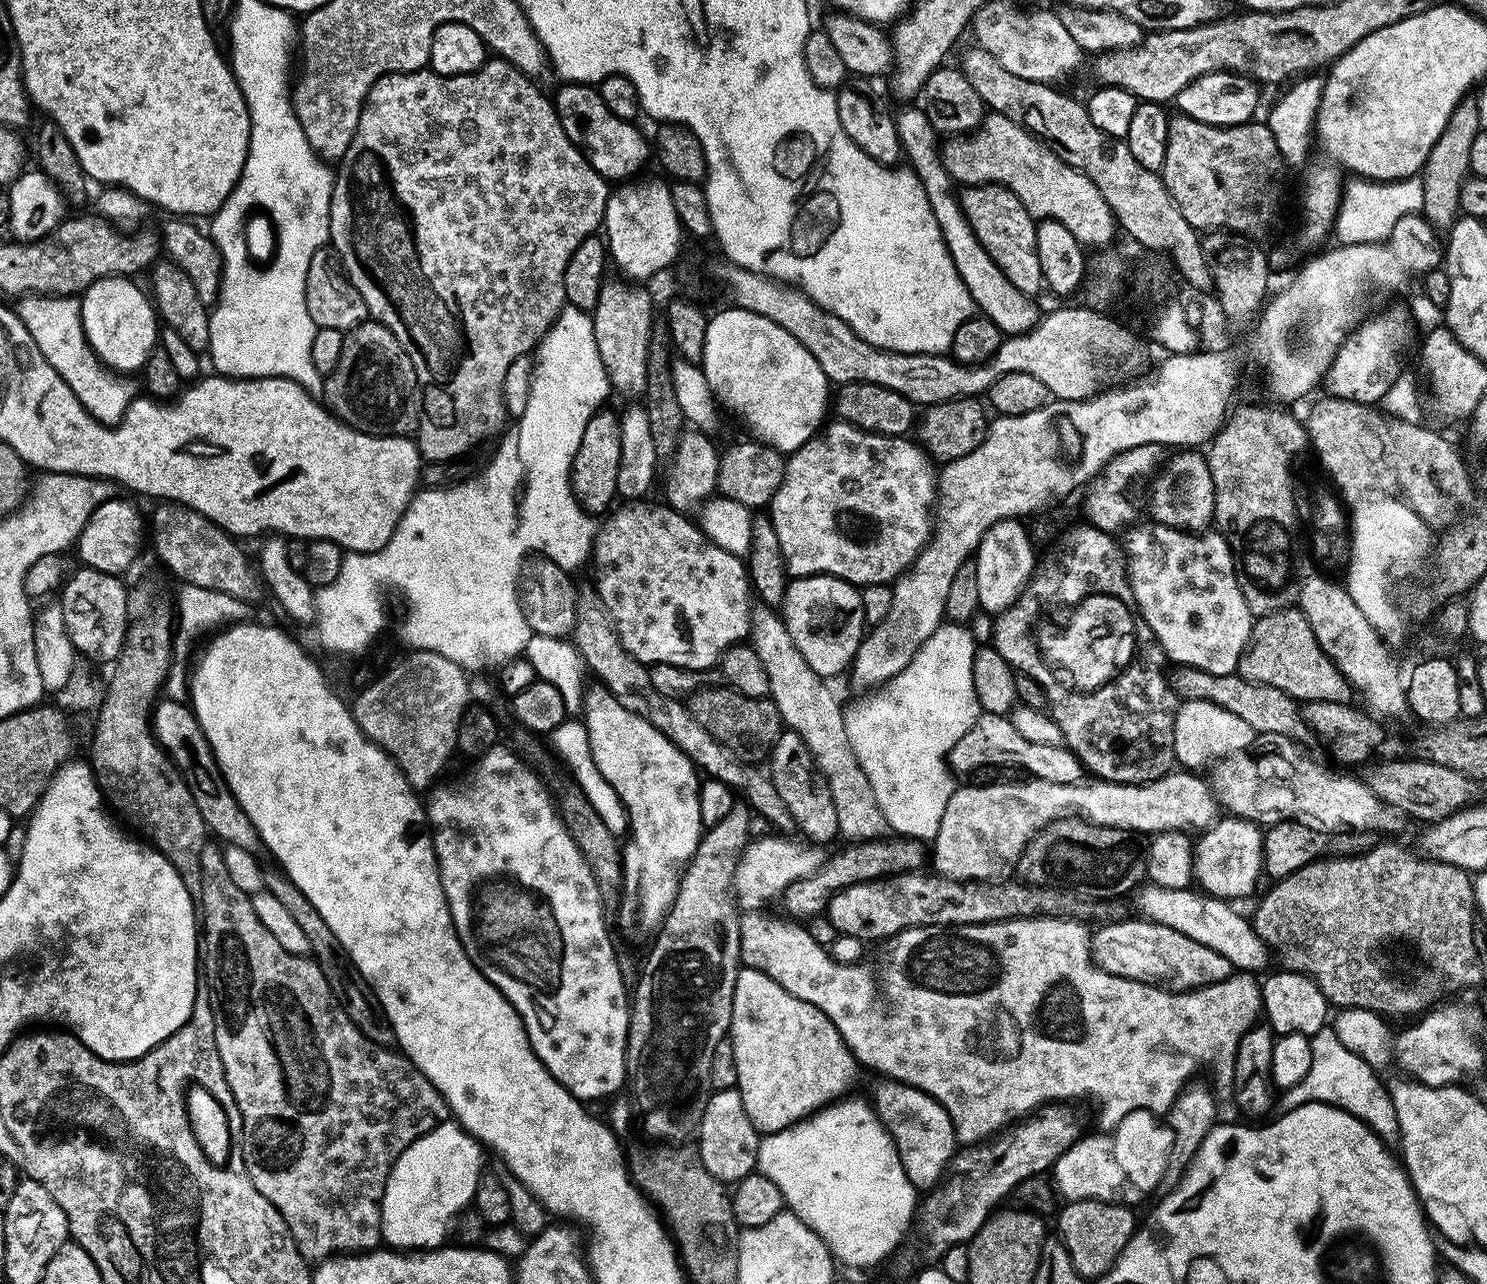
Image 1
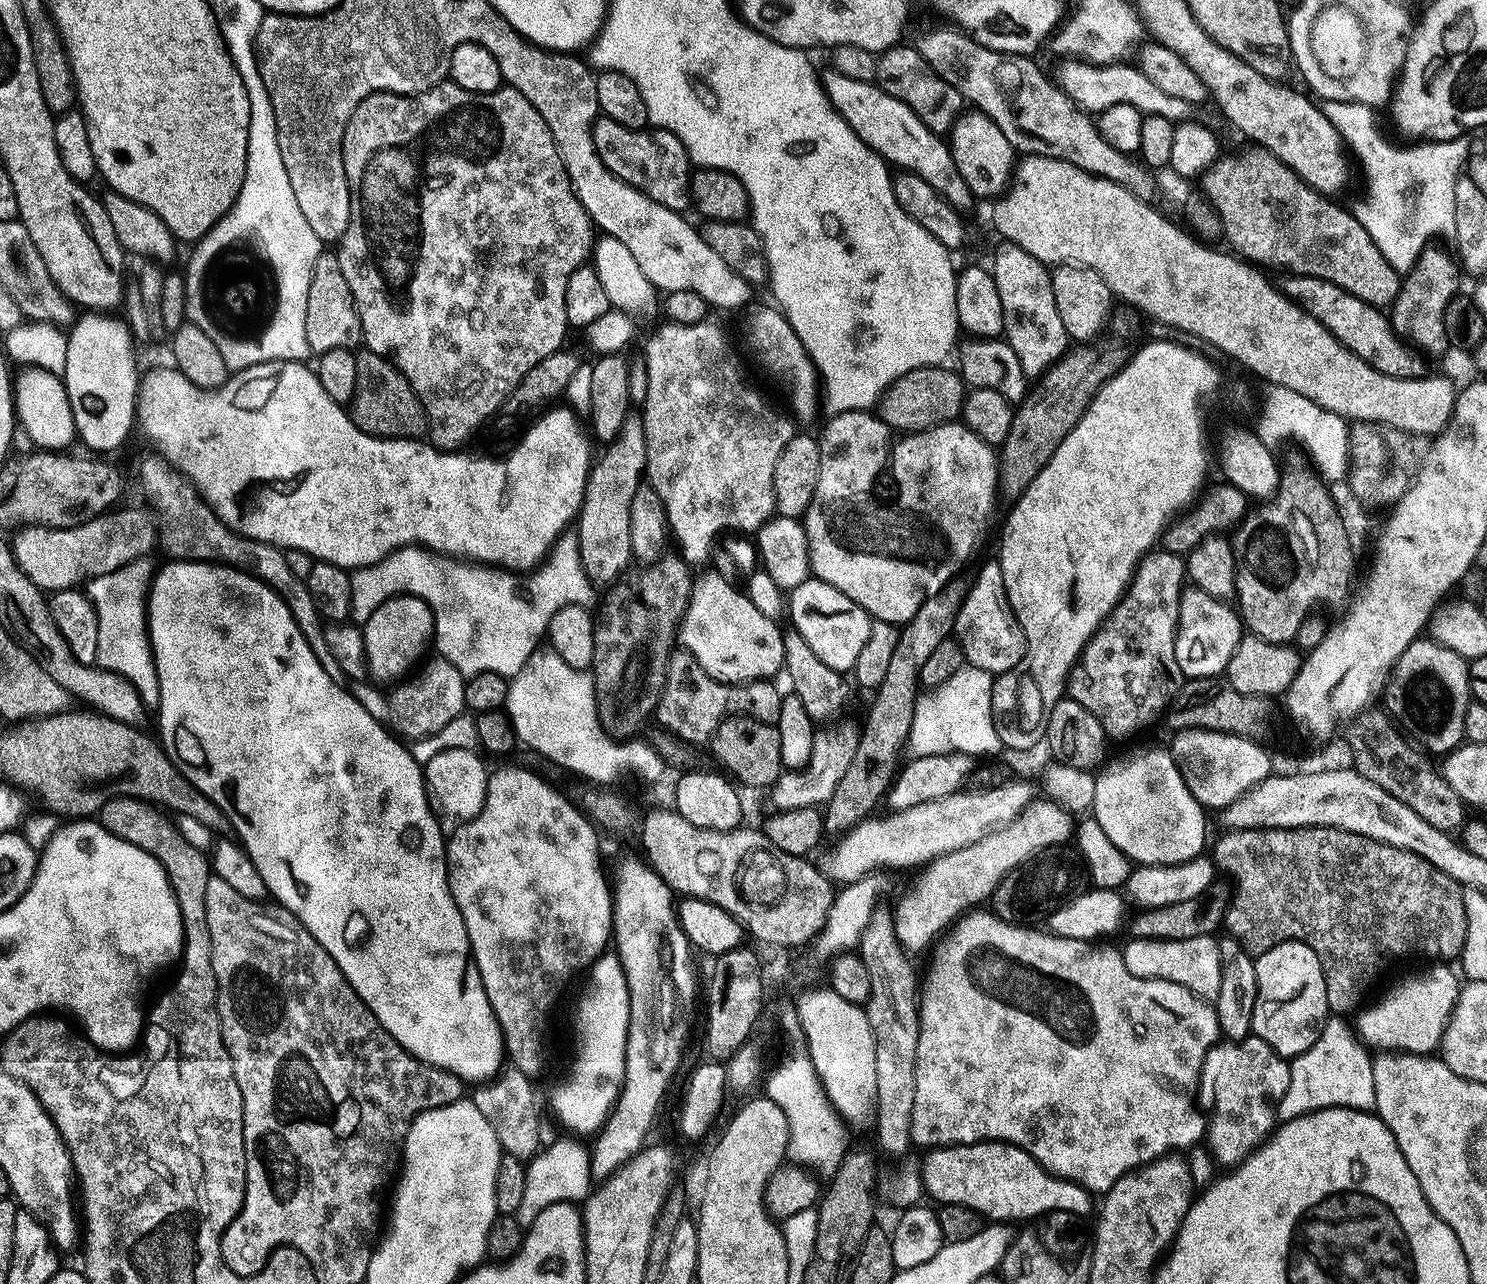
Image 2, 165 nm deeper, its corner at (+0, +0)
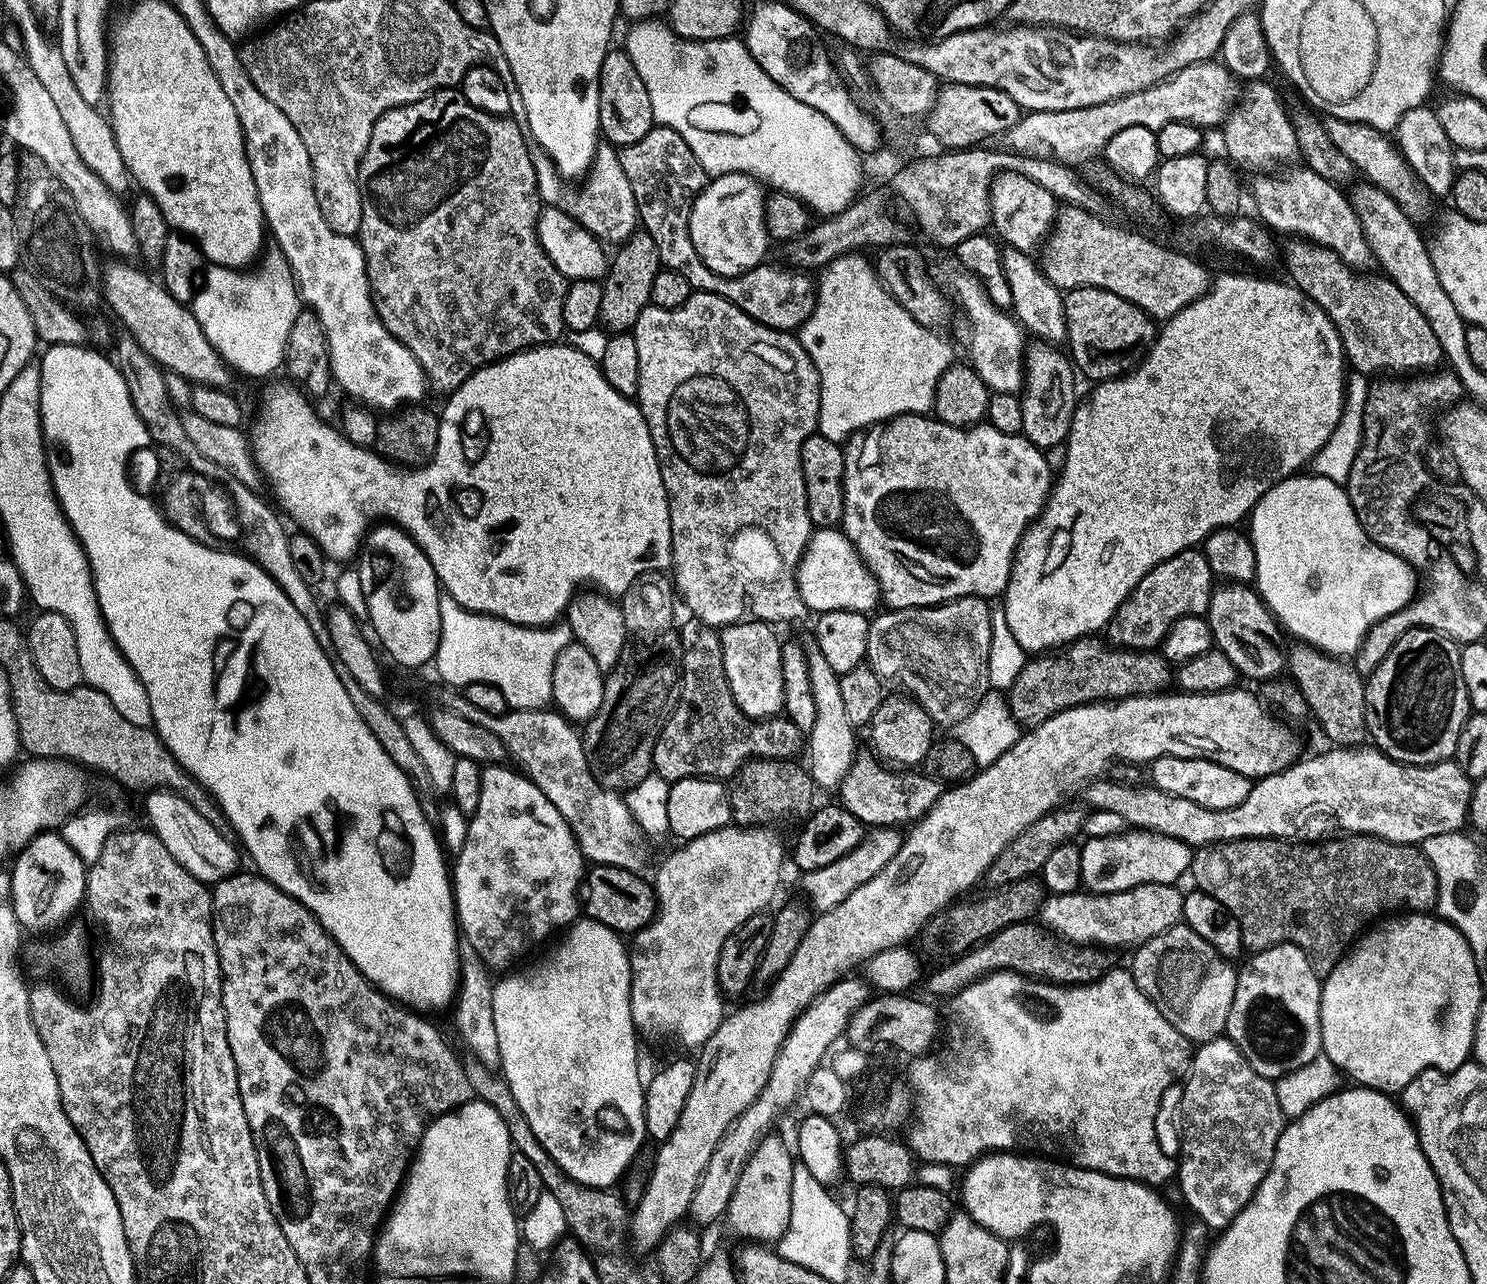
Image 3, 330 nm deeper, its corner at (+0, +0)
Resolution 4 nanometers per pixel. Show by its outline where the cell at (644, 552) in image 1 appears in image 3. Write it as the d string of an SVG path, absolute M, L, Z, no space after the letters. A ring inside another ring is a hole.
M745 622L730 626L719 633L720 644L718 644L718 651L724 655L728 685L740 709L752 720L771 720L772 717L779 717L784 712L784 679L782 678L784 663L782 662L782 644L781 641L776 641L776 636L772 632L775 631L767 624Z

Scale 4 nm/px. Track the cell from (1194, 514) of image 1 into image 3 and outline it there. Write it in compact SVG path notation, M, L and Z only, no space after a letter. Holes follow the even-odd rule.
M1229 583L1217 587L1206 619L1215 647L1234 663L1243 679L1246 677L1261 684L1272 678L1279 679L1287 671L1287 653L1282 646L1284 636L1279 621L1253 587Z

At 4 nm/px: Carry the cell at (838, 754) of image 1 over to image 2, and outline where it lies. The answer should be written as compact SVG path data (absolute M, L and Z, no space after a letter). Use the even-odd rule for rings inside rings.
M877 913L860 941L859 953L870 971L871 997L865 1005L876 1042L878 1107L874 1125L878 1142L890 1156L900 1158L912 1150L914 1096L917 1093L917 1052L921 1038L920 985L909 955L897 938L893 917Z

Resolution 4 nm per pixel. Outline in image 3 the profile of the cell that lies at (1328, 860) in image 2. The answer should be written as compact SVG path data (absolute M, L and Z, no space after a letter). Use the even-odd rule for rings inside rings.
M1345 835L1323 842L1235 840L1229 844L1218 844L1213 849L1199 849L1195 853L1190 876L1196 879L1195 887L1199 891L1209 892L1218 898L1218 902L1222 902L1222 906L1238 918L1244 947L1249 953L1293 944L1308 955L1312 969L1321 978L1327 978L1361 939L1362 933L1381 918L1393 914L1431 913L1440 898L1434 866L1430 866L1419 847L1386 842L1376 836Z

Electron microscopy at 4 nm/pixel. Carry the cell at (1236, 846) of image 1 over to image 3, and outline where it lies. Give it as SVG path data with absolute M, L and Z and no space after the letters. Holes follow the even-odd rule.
M1146 884L1140 885L1136 889L1126 890L1124 893L1110 893L1108 896L1093 894L1053 895L1051 898L1045 899L1042 920L1055 935L1068 941L1069 944L1095 946L1105 950L1117 950L1116 948L1132 950L1146 943L1147 940L1158 938L1163 932L1170 931L1183 921L1185 893L1179 892L1180 890L1176 886Z

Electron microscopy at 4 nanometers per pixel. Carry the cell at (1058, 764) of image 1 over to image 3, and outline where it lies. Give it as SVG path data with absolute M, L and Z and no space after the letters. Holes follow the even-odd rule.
M877 828L869 831L858 850L854 850L850 854L846 854L846 858L834 862L834 866L826 866L826 870L810 872L803 877L804 892L808 895L809 900L807 903L820 914L842 906L842 902L846 902L846 898L850 898L850 894L854 894L854 890L866 886L868 882L878 878L882 874L882 870L886 870L886 866L890 866L890 862L894 862L894 858L902 850L905 839L905 833L895 828Z

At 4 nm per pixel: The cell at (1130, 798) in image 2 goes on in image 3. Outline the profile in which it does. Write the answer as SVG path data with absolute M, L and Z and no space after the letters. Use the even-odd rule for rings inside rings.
M1130 830L1106 840L1089 839L1083 845L1080 857L1080 876L1083 887L1093 895L1108 896L1110 893L1124 893L1126 890L1136 889L1140 885L1179 885L1183 876L1192 869L1195 851L1188 844L1176 839L1157 836L1155 833L1143 830Z

